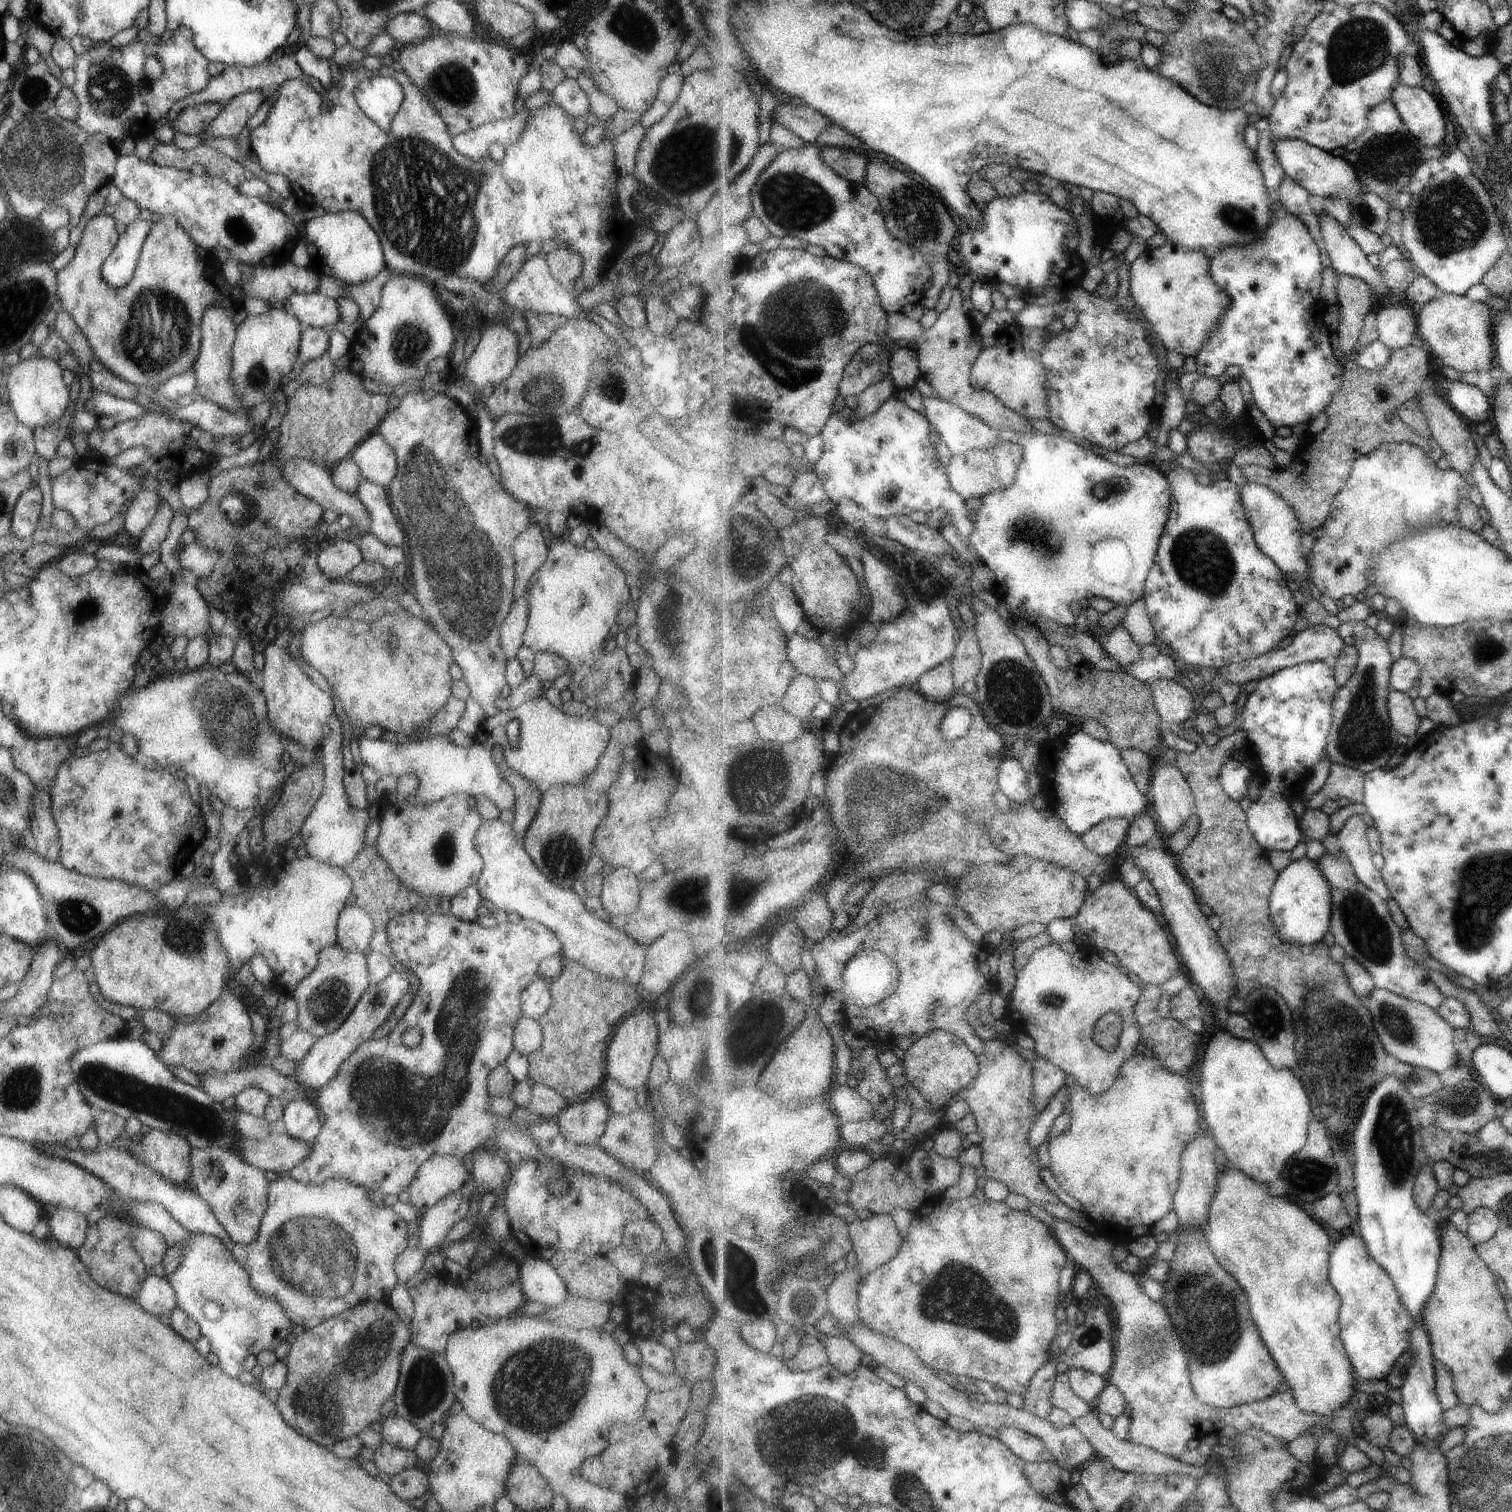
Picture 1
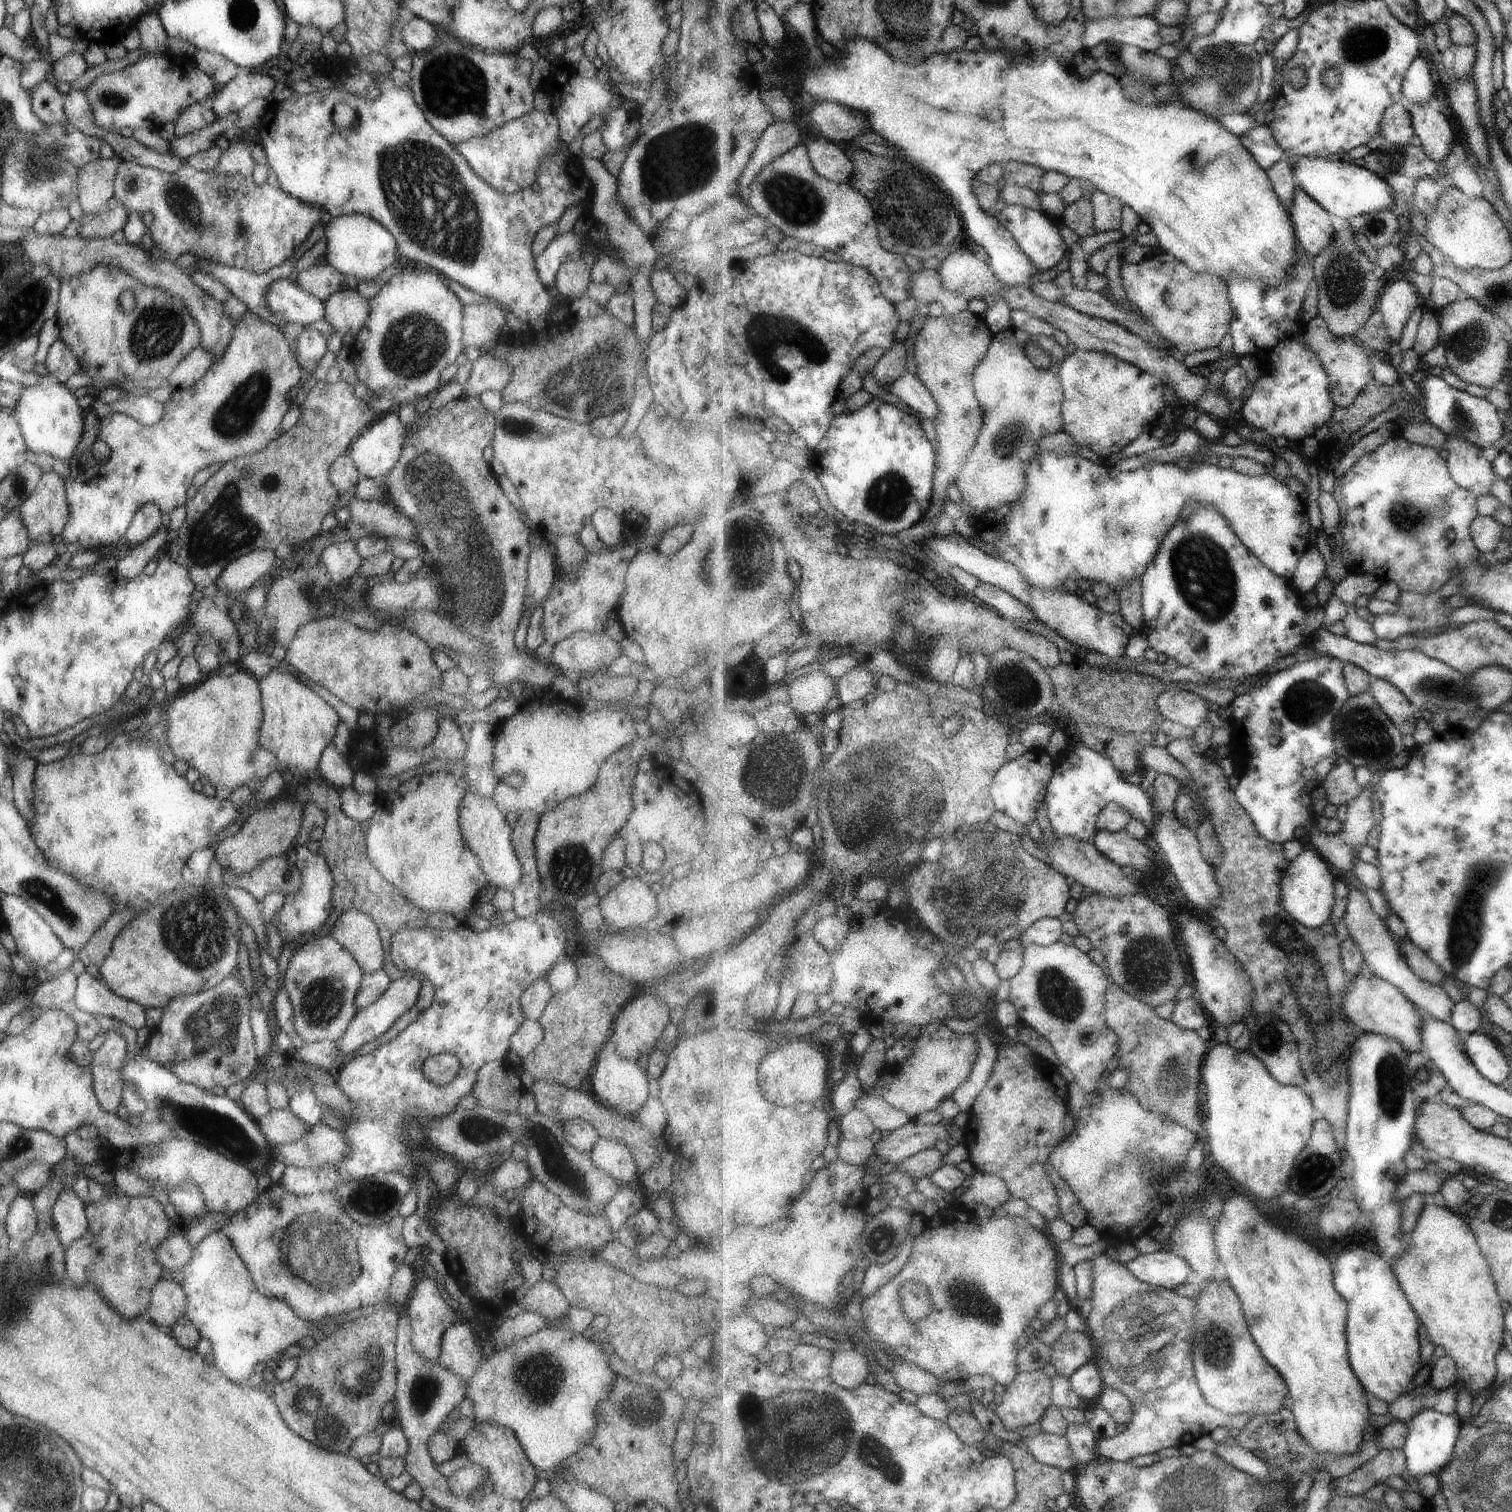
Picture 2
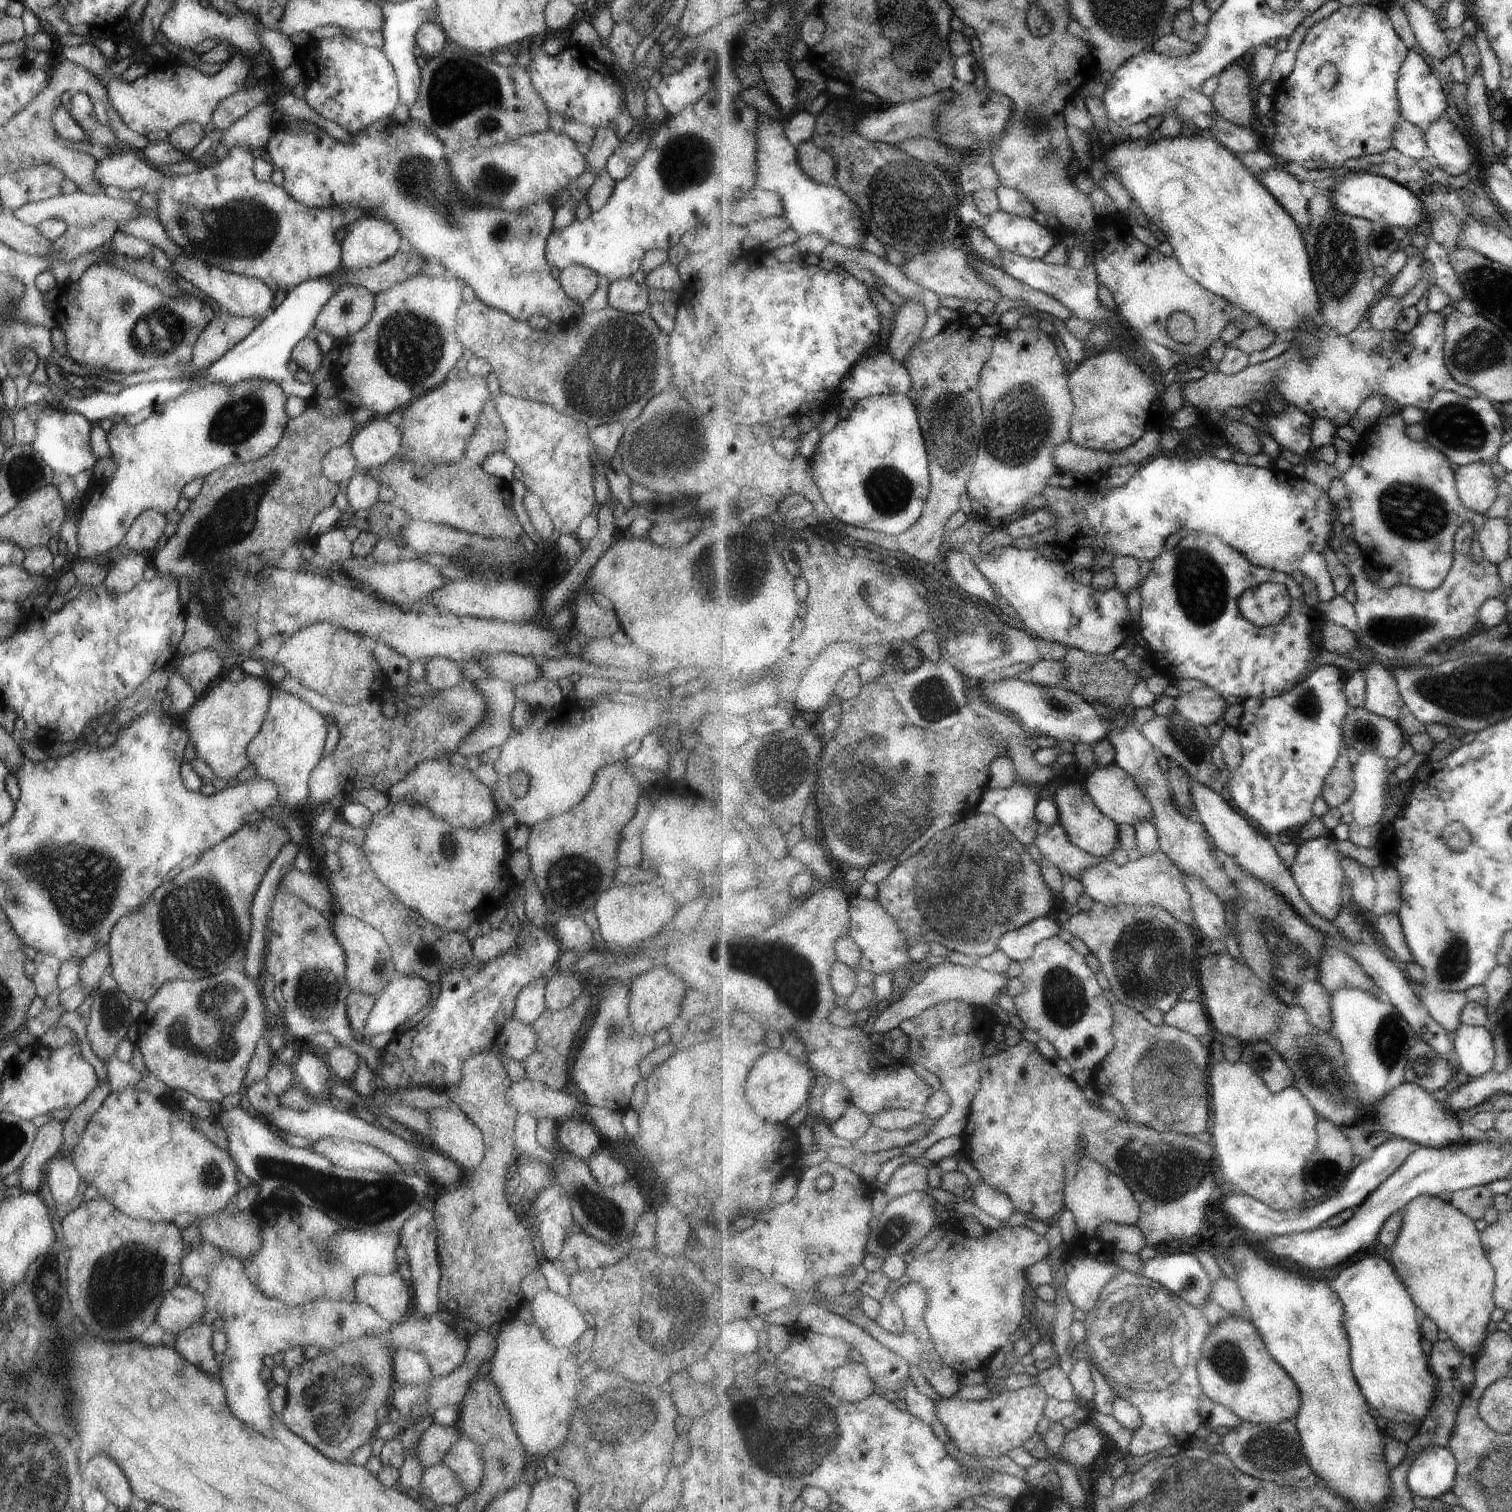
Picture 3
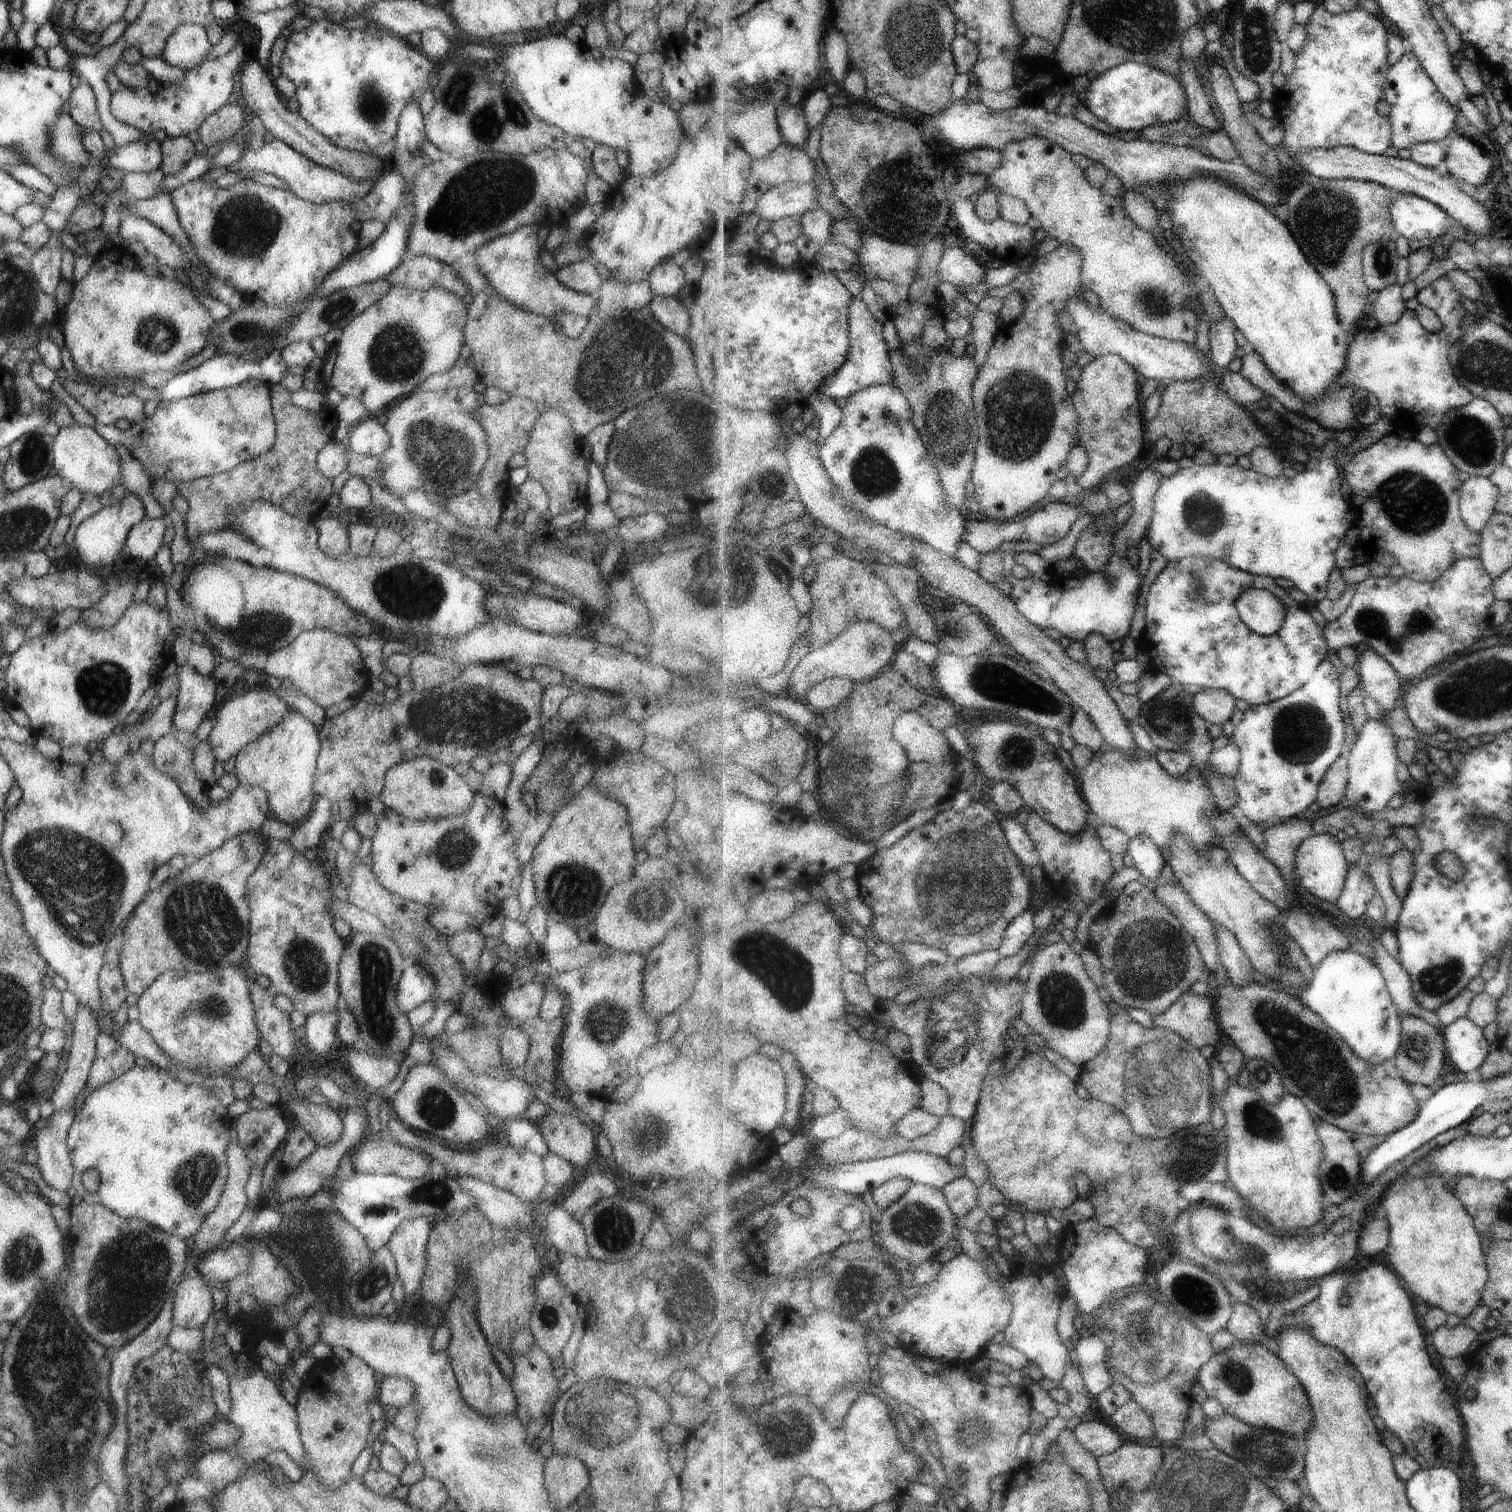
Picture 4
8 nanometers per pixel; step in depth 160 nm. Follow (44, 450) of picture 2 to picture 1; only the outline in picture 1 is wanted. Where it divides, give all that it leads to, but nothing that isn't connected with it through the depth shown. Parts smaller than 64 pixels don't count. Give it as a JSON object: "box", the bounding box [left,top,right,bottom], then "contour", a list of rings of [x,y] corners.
{"box":[3,356,69,426],"contour":[[[35,356],[19,361],[9,367],[9,376],[3,377],[5,399],[12,408],[16,419],[25,426],[56,424],[69,404],[69,387],[61,380],[62,369],[54,360]]]}

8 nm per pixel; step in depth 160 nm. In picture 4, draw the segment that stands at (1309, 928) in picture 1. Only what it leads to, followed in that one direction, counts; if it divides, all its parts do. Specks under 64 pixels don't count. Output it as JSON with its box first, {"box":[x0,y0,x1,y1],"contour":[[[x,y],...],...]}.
{"box":[1296,834,1351,901],"contour":[[[1314,834],[1306,838],[1305,842],[1298,848],[1296,860],[1298,882],[1314,898],[1336,901],[1342,895],[1351,864],[1347,860],[1342,842],[1339,842],[1335,836],[1332,834]]]}

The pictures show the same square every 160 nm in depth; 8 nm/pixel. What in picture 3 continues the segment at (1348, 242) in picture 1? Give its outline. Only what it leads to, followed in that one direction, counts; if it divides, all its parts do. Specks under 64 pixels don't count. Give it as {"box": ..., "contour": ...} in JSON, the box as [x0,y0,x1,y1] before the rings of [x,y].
{"box":[1257,167,1310,229],"contour":[[[1271,167],[1257,175],[1261,184],[1286,208],[1298,222],[1301,229],[1310,227],[1309,200],[1295,176],[1281,167]]]}

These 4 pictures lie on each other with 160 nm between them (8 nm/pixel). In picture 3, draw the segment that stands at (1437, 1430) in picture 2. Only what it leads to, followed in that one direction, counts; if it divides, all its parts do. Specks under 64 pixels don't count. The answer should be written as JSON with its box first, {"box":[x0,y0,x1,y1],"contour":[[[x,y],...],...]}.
{"box":[1408,1442,1458,1500],"contour":[[[1435,1442],[1432,1448],[1425,1448],[1416,1457],[1413,1466],[1408,1474],[1408,1485],[1415,1496],[1437,1500],[1445,1496],[1447,1492],[1453,1492],[1456,1480],[1458,1479],[1458,1460],[1454,1453],[1447,1447],[1437,1446]]]}

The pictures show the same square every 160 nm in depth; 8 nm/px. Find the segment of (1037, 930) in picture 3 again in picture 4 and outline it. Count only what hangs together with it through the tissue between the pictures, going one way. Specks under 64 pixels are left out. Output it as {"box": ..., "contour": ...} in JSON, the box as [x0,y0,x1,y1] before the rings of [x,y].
{"box":[998,909,1038,957],"contour":[[[1027,909],[1027,912],[1022,912],[1019,916],[1016,916],[1014,921],[1007,925],[1002,943],[998,948],[1003,957],[1012,957],[1014,954],[1017,954],[1035,934],[1038,928],[1035,928],[1033,915]]]}

